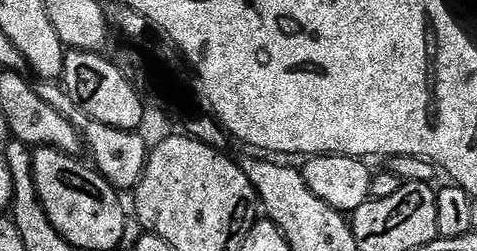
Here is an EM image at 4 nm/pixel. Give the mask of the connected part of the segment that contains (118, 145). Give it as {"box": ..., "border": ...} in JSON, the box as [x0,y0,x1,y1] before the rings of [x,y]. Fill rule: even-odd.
{"box":[37,80,149,191],"border":[[[40,80],[37,88],[41,99],[45,99],[45,103],[49,103],[49,107],[61,111],[61,115],[65,115],[65,119],[69,119],[69,123],[73,123],[85,149],[91,152],[92,159],[90,158],[90,160],[93,162],[94,168],[98,169],[99,174],[116,191],[134,190],[147,166],[149,144],[147,145],[146,139],[142,137],[144,134],[139,131],[109,127],[105,123],[97,123],[93,119],[89,119],[89,115],[85,115],[85,111],[81,111],[81,107],[77,107],[77,103],[73,103],[73,99],[69,99],[62,84]]]}

